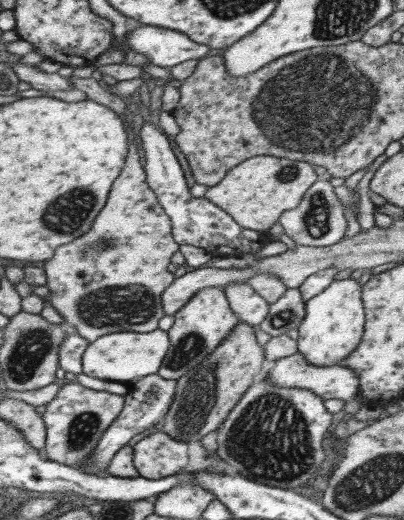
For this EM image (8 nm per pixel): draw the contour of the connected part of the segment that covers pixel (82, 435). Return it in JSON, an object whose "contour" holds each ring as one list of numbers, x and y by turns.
{"contour":[[67,381,53,399,45,404,45,410,40,415,45,428,43,456,49,461,79,469,91,456,101,434,119,415,123,404,122,395,96,391,76,381]]}

